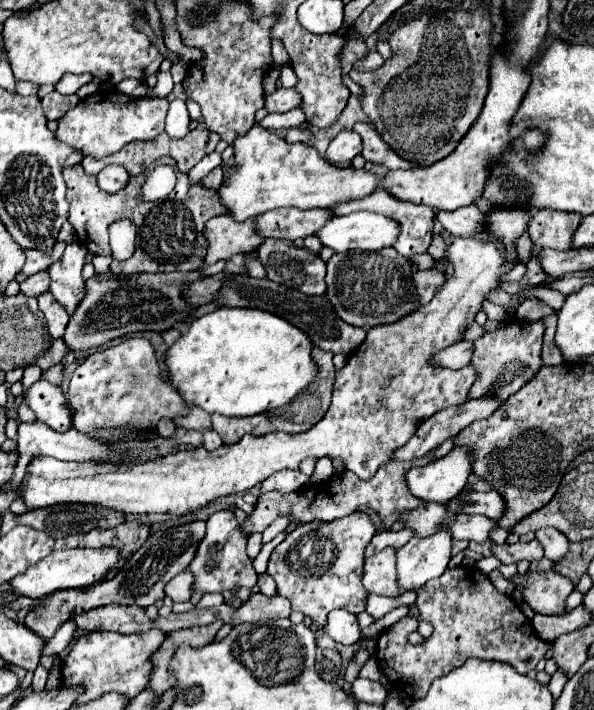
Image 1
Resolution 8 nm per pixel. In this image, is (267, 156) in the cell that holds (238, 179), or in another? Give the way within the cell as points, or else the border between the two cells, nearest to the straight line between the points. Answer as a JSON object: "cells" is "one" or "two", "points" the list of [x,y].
{"cells":"one","points":[[256,168]]}

